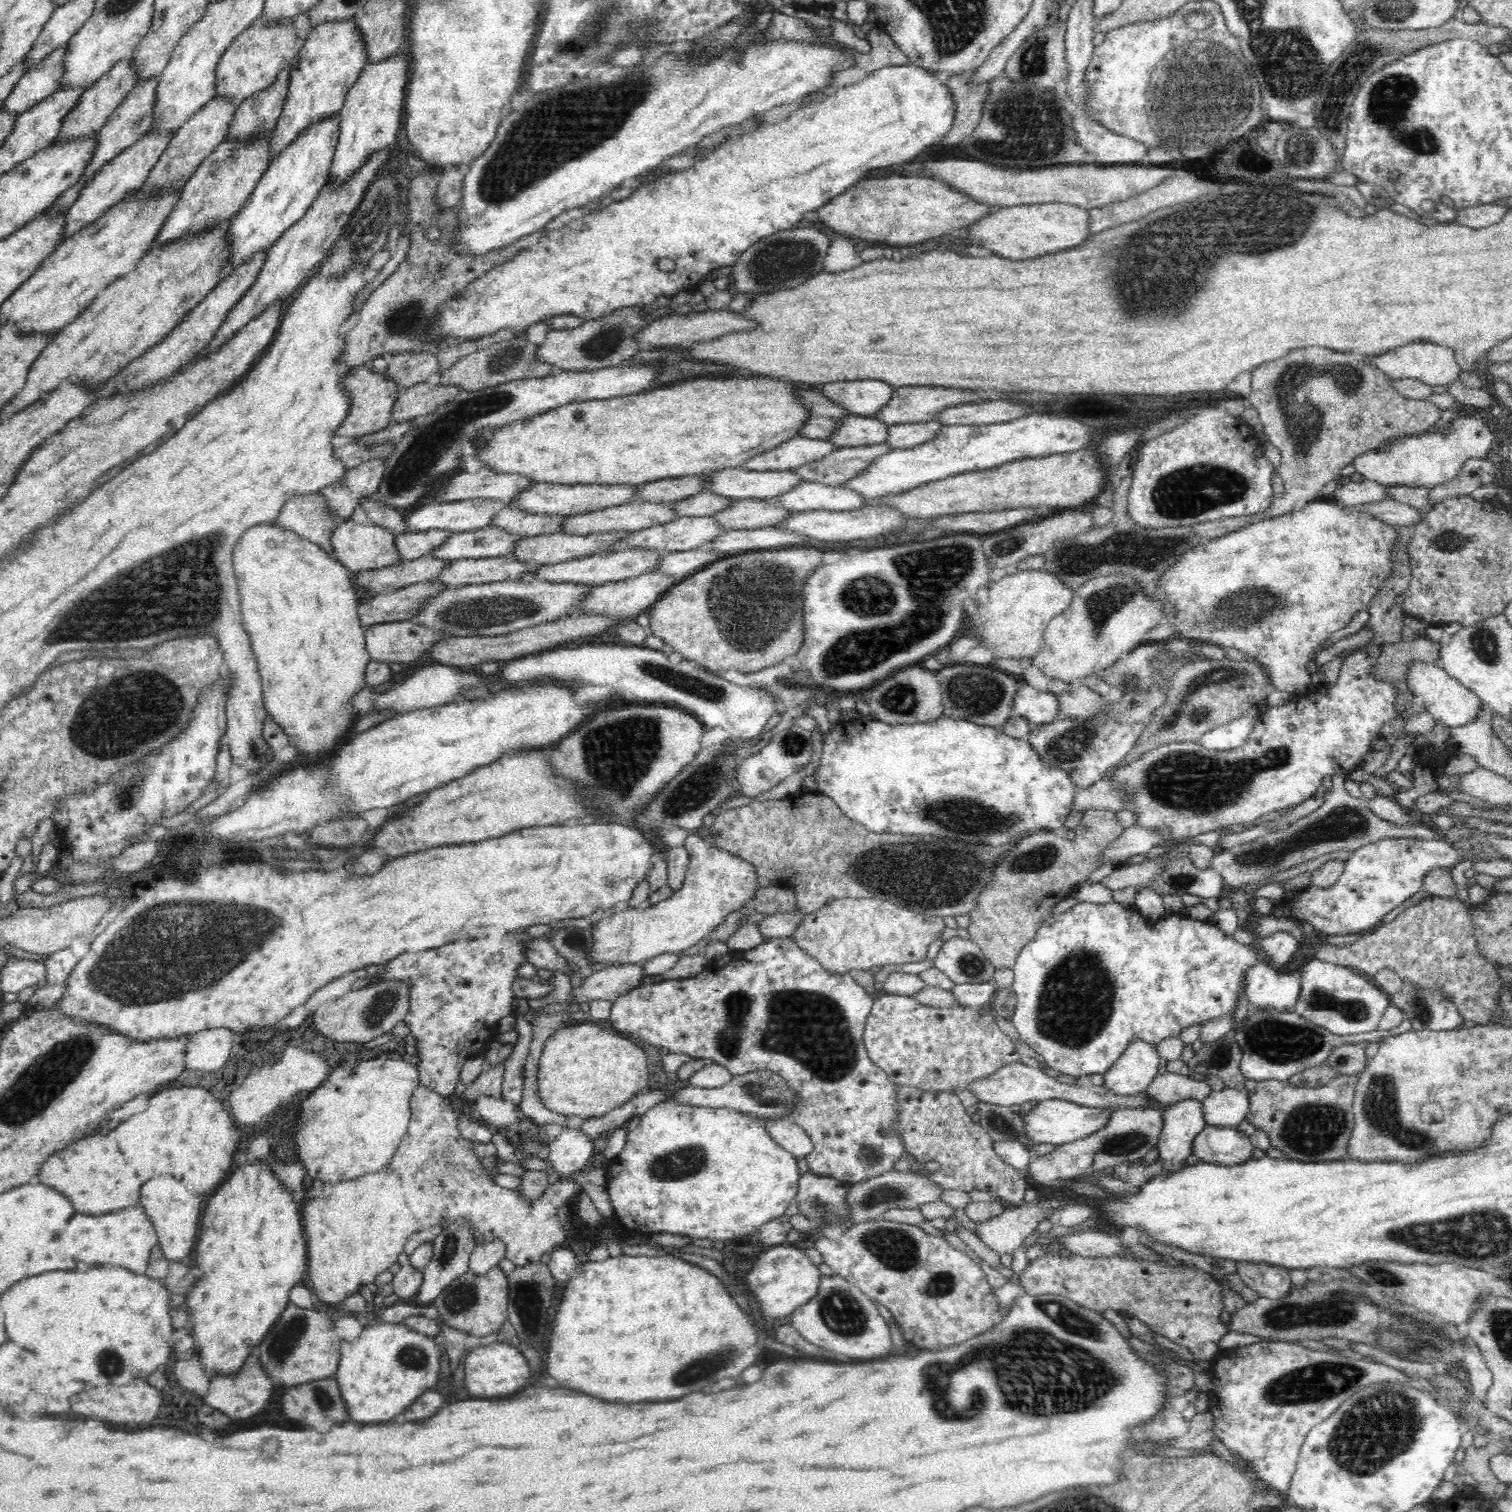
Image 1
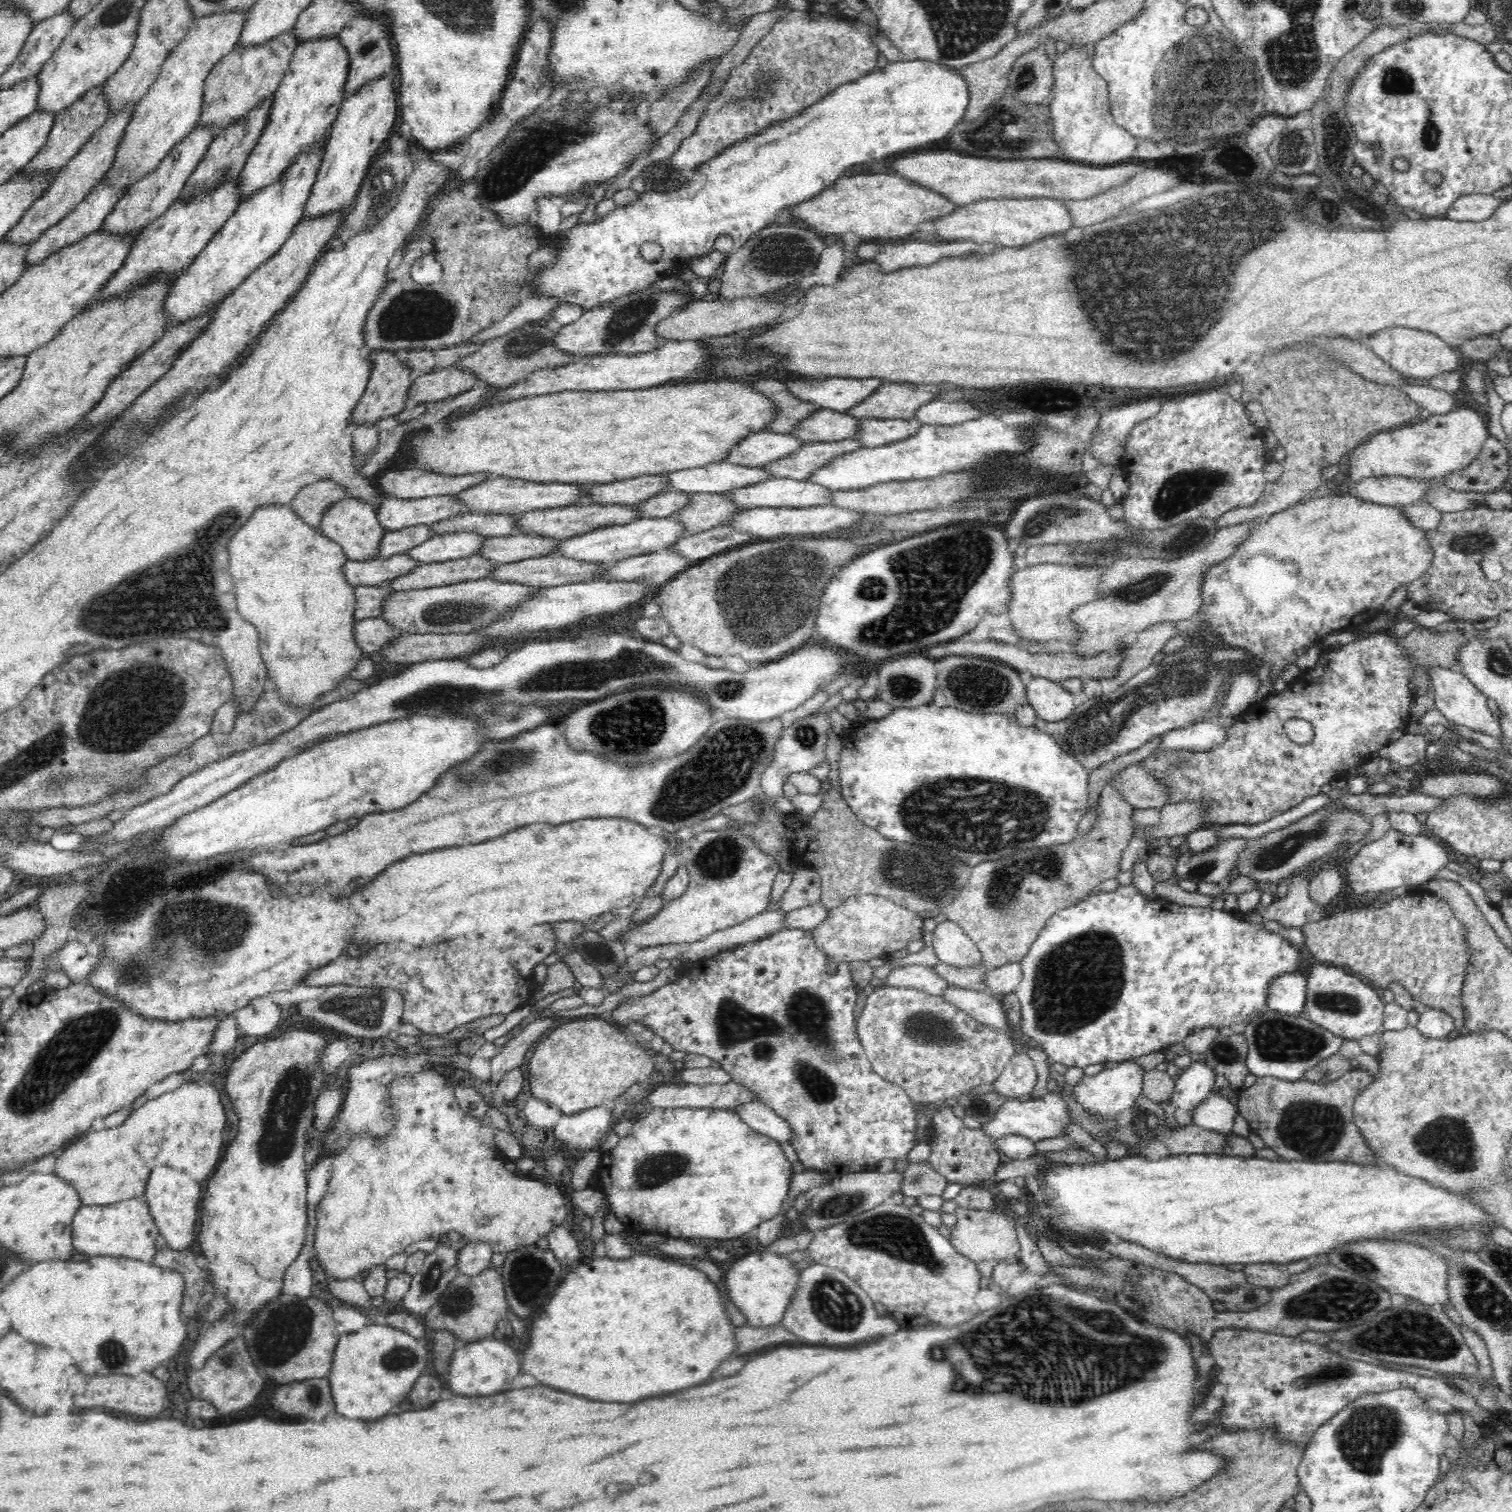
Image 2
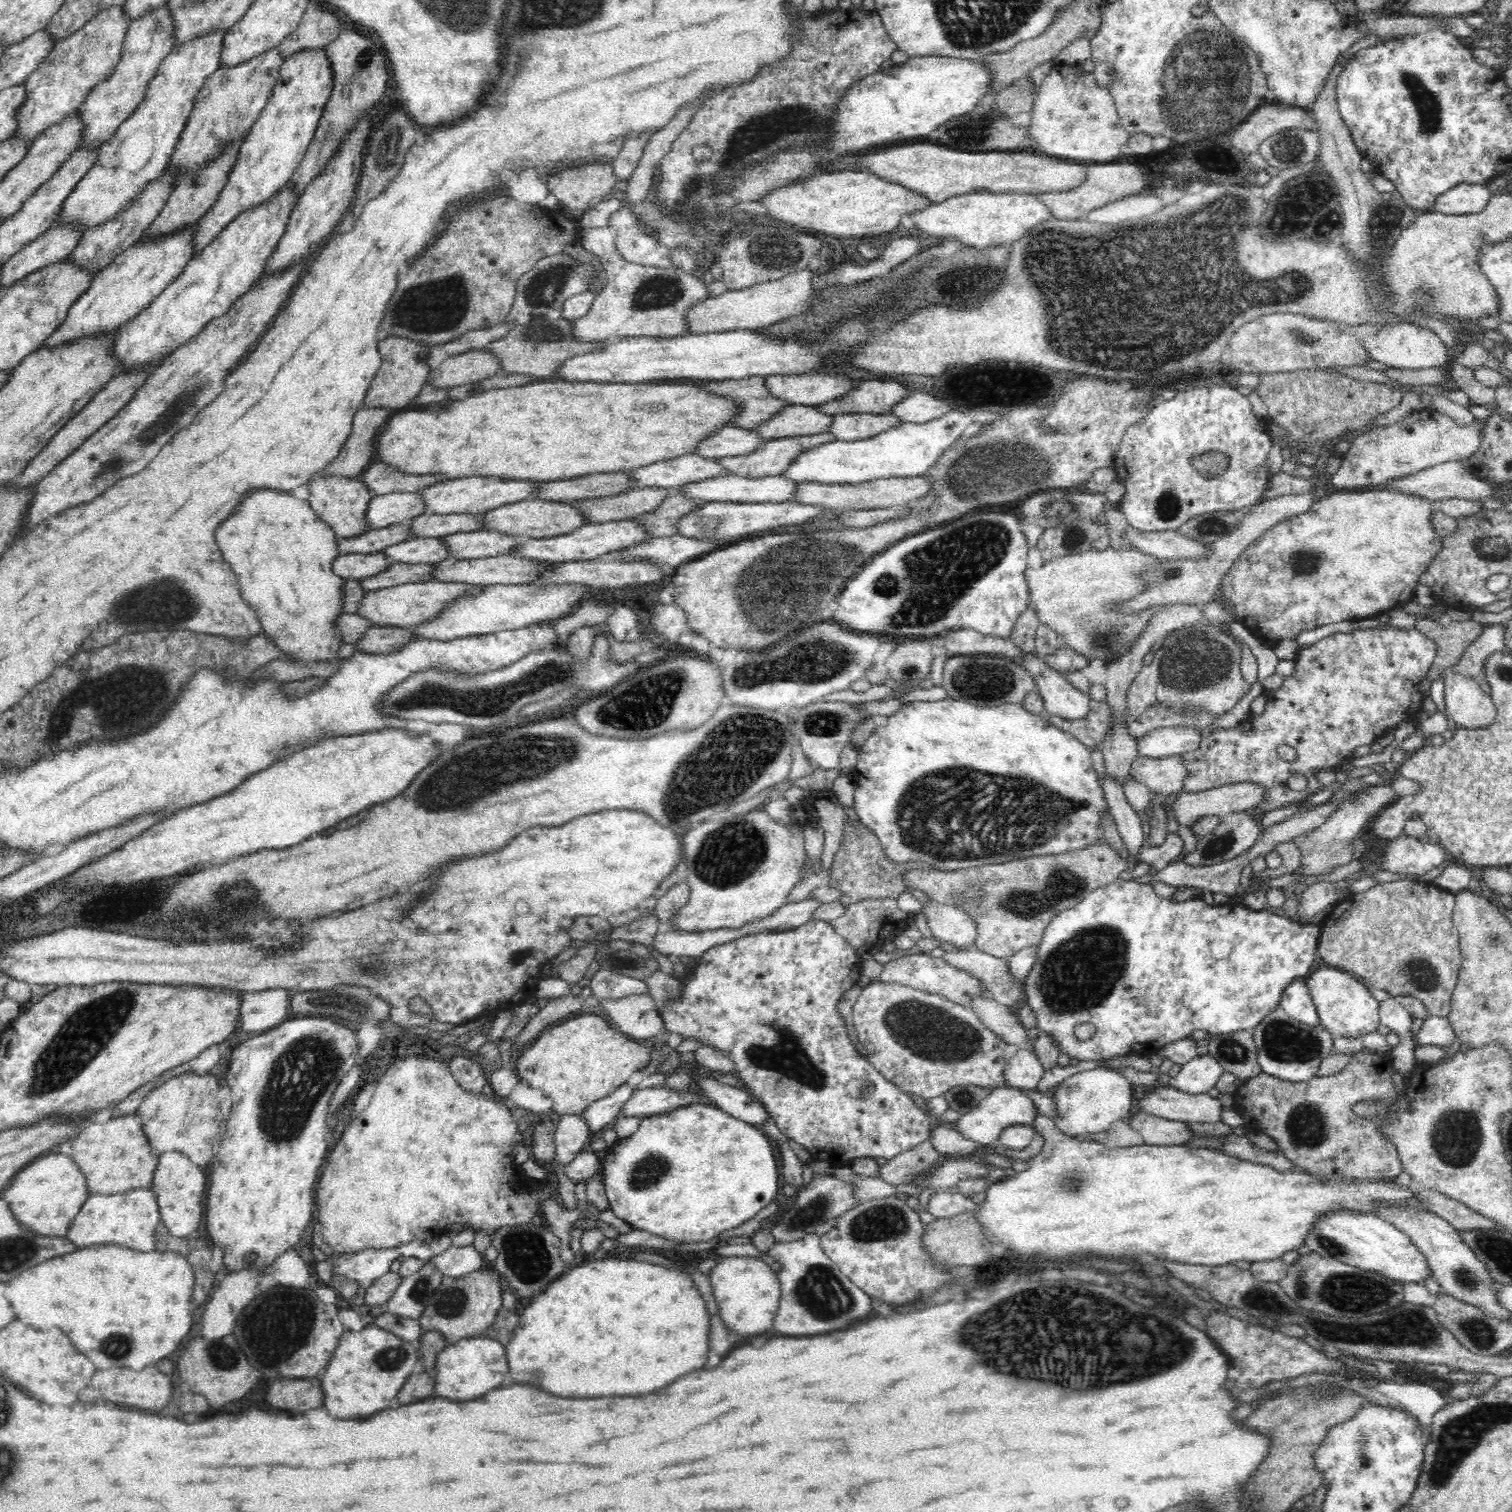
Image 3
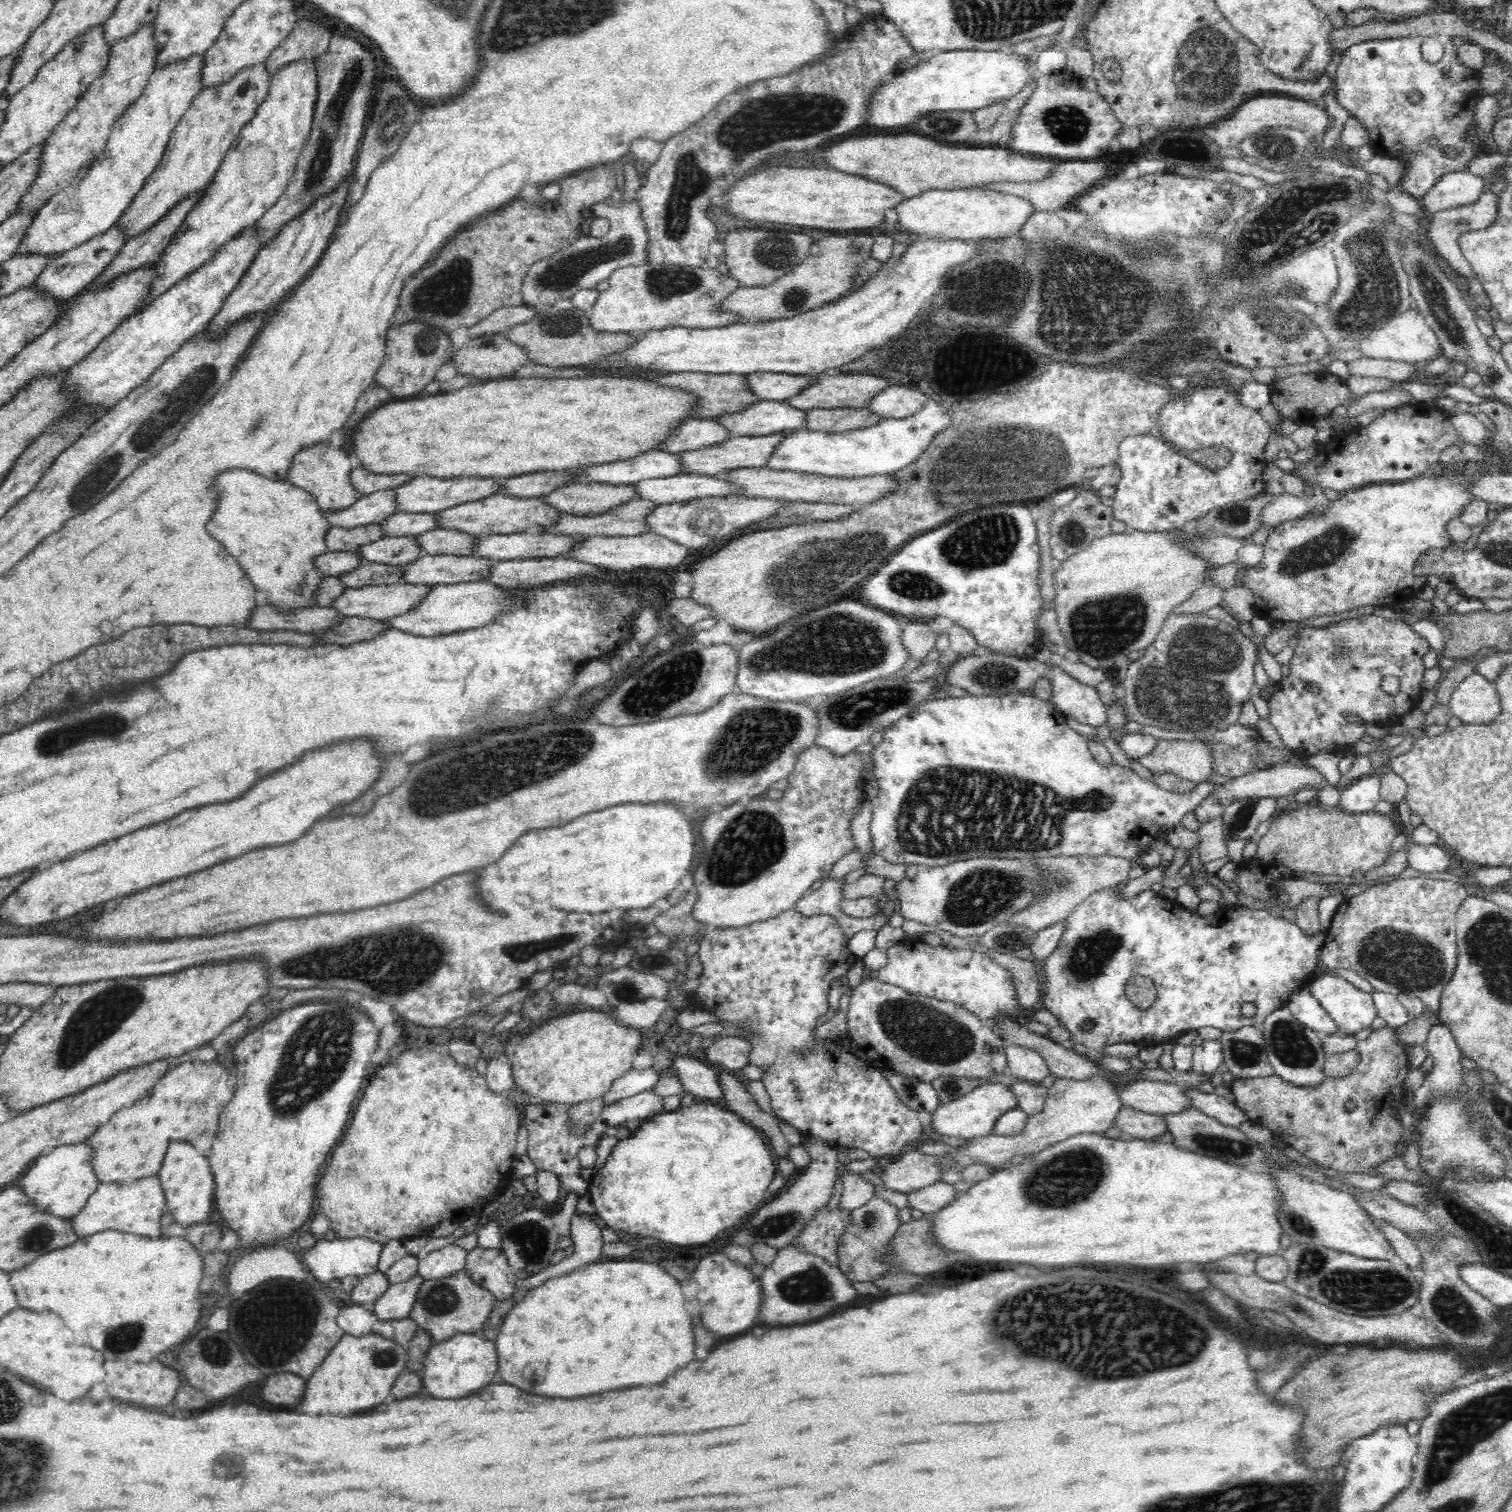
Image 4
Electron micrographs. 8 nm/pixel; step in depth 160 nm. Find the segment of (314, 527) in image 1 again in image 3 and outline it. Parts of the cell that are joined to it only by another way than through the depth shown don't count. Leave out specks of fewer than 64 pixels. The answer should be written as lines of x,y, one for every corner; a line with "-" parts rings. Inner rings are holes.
362,408
353,416
353,425
348,440
336,460
332,460
322,475
340,475
342,477
360,478
363,470
375,458
375,442
379,428
395,413
387,409

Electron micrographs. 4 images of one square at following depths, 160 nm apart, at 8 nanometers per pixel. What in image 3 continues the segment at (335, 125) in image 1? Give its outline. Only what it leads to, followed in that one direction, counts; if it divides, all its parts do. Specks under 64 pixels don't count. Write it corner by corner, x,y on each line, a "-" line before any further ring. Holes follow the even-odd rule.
289,181
284,188
262,204
240,212
212,244
188,262
184,270
130,322
118,329
114,353
123,362
123,371
150,366
171,351
188,342
213,318
222,316
238,298
248,293
275,254
276,247
287,231
291,212
298,203
299,191

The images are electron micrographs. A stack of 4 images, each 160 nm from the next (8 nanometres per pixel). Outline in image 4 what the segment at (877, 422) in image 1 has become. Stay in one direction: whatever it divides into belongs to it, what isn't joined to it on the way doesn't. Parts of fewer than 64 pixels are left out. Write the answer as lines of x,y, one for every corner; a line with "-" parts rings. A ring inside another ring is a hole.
765,400
744,412
728,414
716,421
729,430
732,437
759,437
804,428
807,420
808,412
803,409
794,408
785,401

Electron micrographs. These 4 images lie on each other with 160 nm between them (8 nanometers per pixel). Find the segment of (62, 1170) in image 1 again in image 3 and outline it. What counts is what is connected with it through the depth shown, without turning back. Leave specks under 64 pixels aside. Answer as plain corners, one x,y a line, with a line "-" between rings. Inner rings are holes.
136,1114
111,1117
107,1122
90,1123
84,1127
71,1144
73,1164
84,1175
91,1195
116,1195
151,1188
158,1156
148,1156
148,1140
140,1132
140,1120

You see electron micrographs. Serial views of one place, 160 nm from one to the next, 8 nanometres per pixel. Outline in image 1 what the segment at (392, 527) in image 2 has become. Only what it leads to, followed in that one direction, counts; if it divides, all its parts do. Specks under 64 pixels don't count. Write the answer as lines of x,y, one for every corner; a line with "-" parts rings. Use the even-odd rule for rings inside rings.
472,499
457,502
424,503
408,515
403,515
406,520
408,532
424,532
430,529
450,530
452,533
476,530
488,527
495,514
498,514
505,505
496,499

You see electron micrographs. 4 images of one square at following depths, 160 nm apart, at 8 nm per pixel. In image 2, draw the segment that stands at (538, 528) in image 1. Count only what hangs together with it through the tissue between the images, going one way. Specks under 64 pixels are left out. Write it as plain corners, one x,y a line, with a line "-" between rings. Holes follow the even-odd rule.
466,513
460,516
447,518
440,522
429,524
428,528
434,535
443,535
452,532
475,532
482,536
501,537
517,534
514,515
506,514
479,514

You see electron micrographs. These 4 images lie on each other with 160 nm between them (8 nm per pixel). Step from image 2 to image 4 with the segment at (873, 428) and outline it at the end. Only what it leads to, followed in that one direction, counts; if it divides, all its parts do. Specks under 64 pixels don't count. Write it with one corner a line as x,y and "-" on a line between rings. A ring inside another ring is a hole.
837,408
837,409
816,409
808,411
806,427
813,431
825,433
839,433
846,431
863,430
866,427
875,426
876,423
884,420
879,413
870,412
867,408

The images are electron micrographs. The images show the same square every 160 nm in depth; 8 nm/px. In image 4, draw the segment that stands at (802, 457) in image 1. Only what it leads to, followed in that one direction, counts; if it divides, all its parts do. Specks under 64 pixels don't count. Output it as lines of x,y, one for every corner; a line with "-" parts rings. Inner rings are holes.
688,418
660,450
677,454
712,446
730,437
730,431
714,419

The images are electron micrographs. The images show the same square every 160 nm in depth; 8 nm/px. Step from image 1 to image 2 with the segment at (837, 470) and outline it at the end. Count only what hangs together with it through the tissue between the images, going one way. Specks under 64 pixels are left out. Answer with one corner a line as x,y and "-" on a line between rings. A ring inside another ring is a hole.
845,438
844,440
831,443
802,443
796,452
767,462
761,468
771,472
778,478
791,478
794,480
807,480
807,478
836,455
859,449
862,446
855,438

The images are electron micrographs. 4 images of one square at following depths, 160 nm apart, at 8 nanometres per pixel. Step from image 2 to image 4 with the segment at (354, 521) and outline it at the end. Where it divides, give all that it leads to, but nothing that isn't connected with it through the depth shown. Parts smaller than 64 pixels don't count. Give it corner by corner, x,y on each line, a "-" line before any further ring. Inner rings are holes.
328,444
328,448
312,448
312,452
304,452
304,456
300,456
300,460
296,460
296,468
292,468
292,476
288,476
288,483
294,487
298,487
308,491
310,495
317,501
322,512
340,512
347,510
359,502
361,497
358,489
351,483
351,472
356,464
353,455
346,449
332,448
332,444

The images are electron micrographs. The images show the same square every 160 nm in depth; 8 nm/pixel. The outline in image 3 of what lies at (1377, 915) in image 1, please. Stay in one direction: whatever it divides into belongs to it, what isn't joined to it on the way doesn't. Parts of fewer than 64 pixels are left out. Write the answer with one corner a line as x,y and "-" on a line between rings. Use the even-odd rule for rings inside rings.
1398,836
1384,850
1382,870
1396,874
1426,874
1447,860
1448,853
1438,844
1422,844
1419,838

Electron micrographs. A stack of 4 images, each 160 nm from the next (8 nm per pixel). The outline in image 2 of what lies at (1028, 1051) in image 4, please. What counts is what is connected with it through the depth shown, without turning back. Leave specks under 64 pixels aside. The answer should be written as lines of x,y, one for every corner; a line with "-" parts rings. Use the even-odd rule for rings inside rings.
1025,1051
1016,1053
994,1080
993,1090
1002,1099
1016,1099
1034,1090
1038,1082
1037,1074
1031,1056

